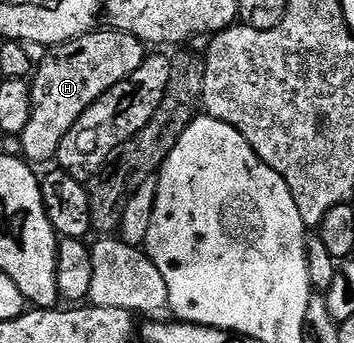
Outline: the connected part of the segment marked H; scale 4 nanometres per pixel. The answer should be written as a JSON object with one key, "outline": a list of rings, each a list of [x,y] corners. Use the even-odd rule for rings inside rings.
{"outline":[[[94,29],[87,35],[58,43],[46,54],[50,55],[42,63],[36,64],[29,92],[31,106],[19,136],[20,154],[30,164],[38,165],[37,163],[45,163],[48,159],[52,160],[63,137],[67,137],[81,114],[96,99],[103,97],[107,89],[131,77],[131,73],[135,73],[135,69],[143,65],[147,57],[146,44],[122,31],[104,30]]]}

